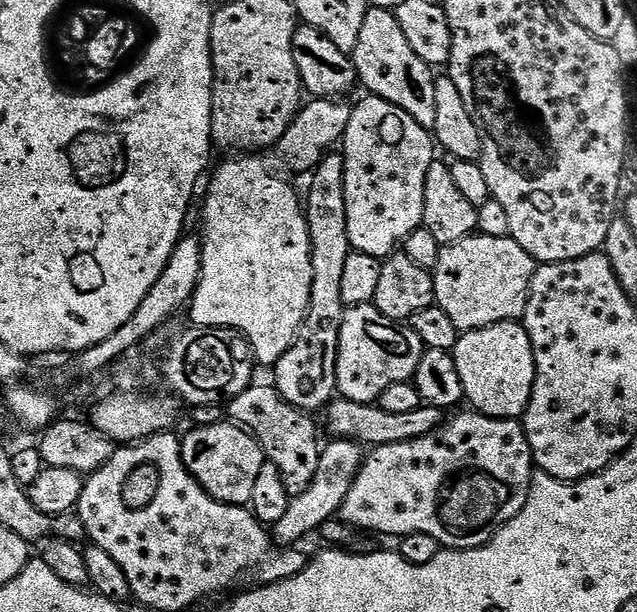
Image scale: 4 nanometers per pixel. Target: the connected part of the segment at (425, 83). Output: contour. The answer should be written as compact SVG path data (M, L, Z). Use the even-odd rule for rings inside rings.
M369 7L366 18L362 18L362 31L358 33L358 46L351 52L352 65L356 67L356 79L368 87L373 96L382 98L410 114L418 126L432 130L434 122L434 86L437 77L432 76L433 69L406 42L402 26L398 26L395 11L387 8Z

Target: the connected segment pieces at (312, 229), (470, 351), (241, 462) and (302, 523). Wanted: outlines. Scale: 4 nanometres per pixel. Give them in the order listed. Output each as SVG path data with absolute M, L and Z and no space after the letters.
M329 151L327 156L318 162L318 166L311 173L312 181L308 184L308 196L303 197L304 217L310 234L310 270L312 281L310 282L310 306L306 310L306 318L296 335L296 341L278 358L274 366L276 380L274 386L278 394L290 406L299 408L302 412L316 414L316 411L327 409L337 395L336 390L336 351L340 341L340 327L346 311L342 302L342 269L346 266L346 258L352 250L350 234L346 230L346 166L343 155L339 151Z
M503 320L485 328L476 328L473 332L465 332L451 354L462 378L464 399L475 411L499 420L523 417L536 377L534 354L523 323Z
M208 424L205 428L196 428L180 445L182 462L191 476L200 483L202 490L223 504L248 506L252 503L254 482L258 482L258 473L266 462L259 442L248 433L248 429L239 424Z
M332 438L329 441L329 444L327 441L320 449L318 471L314 473L314 482L306 486L306 494L289 499L286 514L274 525L274 540L277 545L299 545L298 542L303 536L308 536L311 532L313 535L327 520L333 519L346 502L346 494L350 494L350 486L366 456L361 445L354 440Z

